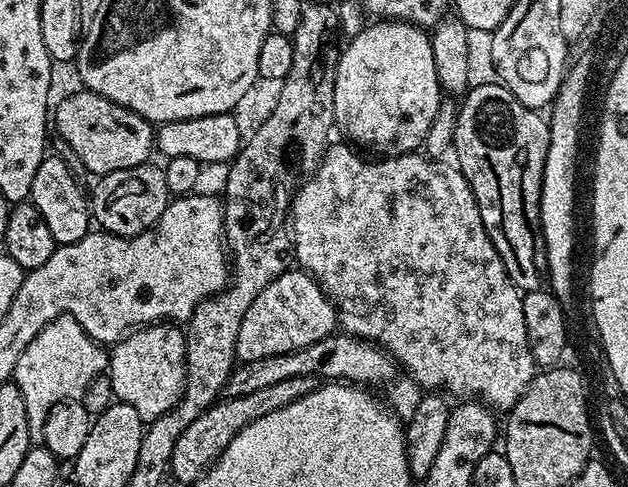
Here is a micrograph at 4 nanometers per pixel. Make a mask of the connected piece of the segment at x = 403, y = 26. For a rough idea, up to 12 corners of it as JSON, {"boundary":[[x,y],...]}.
{"boundary":[[378,19],[349,38],[334,124],[421,150],[443,100],[430,33]]}

